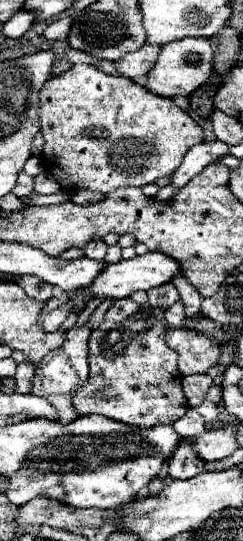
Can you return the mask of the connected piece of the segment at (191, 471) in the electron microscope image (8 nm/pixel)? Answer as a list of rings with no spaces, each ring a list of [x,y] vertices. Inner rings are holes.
[[[193,442],[179,446],[175,456],[169,462],[169,476],[173,480],[189,480],[203,472],[203,462],[193,452]]]

